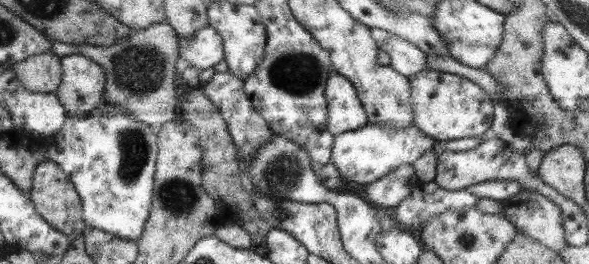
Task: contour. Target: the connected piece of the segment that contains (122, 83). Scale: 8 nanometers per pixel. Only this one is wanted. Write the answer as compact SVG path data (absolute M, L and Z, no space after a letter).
M169 23L152 24L147 28L131 31L128 37L115 41L110 45L77 45L52 41L50 51L59 57L79 52L101 66L107 78L105 80L102 105L120 106L120 108L126 110L129 118L148 124L155 129L158 129L166 122L179 119L179 101L175 93L175 76L177 76L175 70L177 70L177 60L180 58L180 38Z

